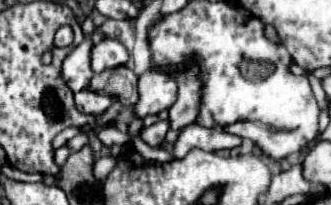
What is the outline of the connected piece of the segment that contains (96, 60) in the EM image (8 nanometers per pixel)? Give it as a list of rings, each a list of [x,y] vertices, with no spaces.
[[[103,38],[101,42],[97,42],[91,48],[91,68],[93,68],[93,72],[123,66],[127,62],[127,58],[129,56],[127,56],[125,46],[117,40],[111,40],[111,38]]]

